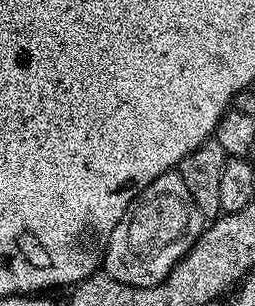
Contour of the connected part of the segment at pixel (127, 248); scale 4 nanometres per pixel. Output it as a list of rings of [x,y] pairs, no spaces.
[[[171,169],[152,185],[148,185],[134,198],[124,217],[112,229],[112,237],[106,242],[106,253],[102,256],[105,274],[116,281],[133,287],[151,287],[164,277],[192,249],[192,245],[204,230],[204,217],[184,185],[181,170]]]

